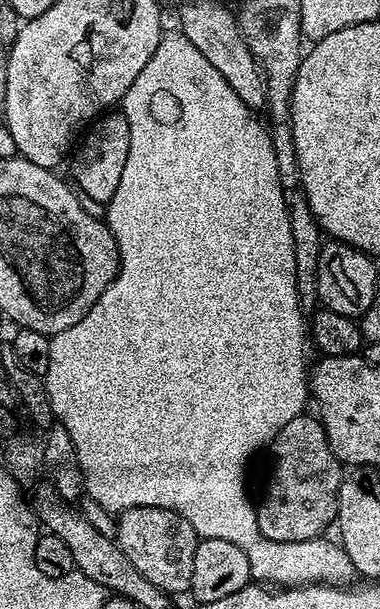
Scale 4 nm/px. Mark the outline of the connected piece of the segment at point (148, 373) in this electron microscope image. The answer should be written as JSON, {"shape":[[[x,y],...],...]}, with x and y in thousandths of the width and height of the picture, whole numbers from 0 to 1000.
{"shape":[[[479,51],[458,53],[432,53],[426,64],[413,71],[413,84],[403,84],[403,92],[392,95],[392,103],[382,103],[371,123],[361,123],[361,130],[350,130],[350,143],[339,143],[339,149],[324,158],[318,167],[324,194],[339,202],[339,255],[329,261],[329,281],[318,281],[318,300],[308,300],[308,314],[297,314],[297,327],[282,332],[276,338],[276,348],[282,348],[276,361],[303,389],[308,412],[313,414],[313,443],[297,458],[297,465],[287,465],[287,471],[276,471],[266,491],[255,491],[255,498],[245,498],[245,504],[234,504],[229,516],[205,530],[192,530],[192,537],[171,537],[171,544],[147,547],[134,553],[129,609],[111,619],[113,632],[126,645],[129,662],[137,665],[142,690],[166,698],[171,708],[182,708],[182,721],[192,721],[192,734],[203,741],[203,754],[213,760],[213,780],[218,782],[218,801],[226,814],[237,821],[266,826],[266,833],[276,833],[276,839],[287,839],[295,846],[326,842],[339,833],[424,833],[455,839],[466,846],[476,846],[476,852],[497,852],[508,872],[521,875],[526,883],[595,885],[597,890],[616,892],[621,898],[634,898],[634,905],[645,905],[645,918],[655,918],[655,938],[663,949],[705,964],[784,964],[792,961],[897,961],[911,964],[937,952],[939,943],[918,911],[903,903],[900,893],[884,892],[879,887],[874,887],[876,890],[850,888],[861,885],[847,880],[803,885],[782,892],[729,892],[718,885],[697,885],[697,878],[687,878],[687,865],[676,865],[674,824],[666,816],[661,823],[658,813],[650,811],[650,768],[658,767],[661,755],[689,737],[695,742],[711,732],[724,716],[739,708],[739,701],[755,700],[771,688],[800,683],[805,672],[797,670],[813,665],[813,593],[808,599],[808,586],[797,581],[797,565],[811,565],[813,560],[813,534],[803,521],[797,527],[803,509],[787,499],[782,430],[771,427],[771,379],[761,379],[761,346],[750,346],[750,320],[739,307],[739,294],[729,294],[729,261],[718,255],[711,217],[697,210],[689,197],[682,200],[671,194],[679,190],[629,161],[624,149],[613,149],[613,143],[603,143],[603,136],[592,136],[582,117],[571,117],[571,110],[545,107],[539,90],[529,90],[529,84],[518,84],[518,77],[508,77],[508,71],[497,71],[497,64]]]}

